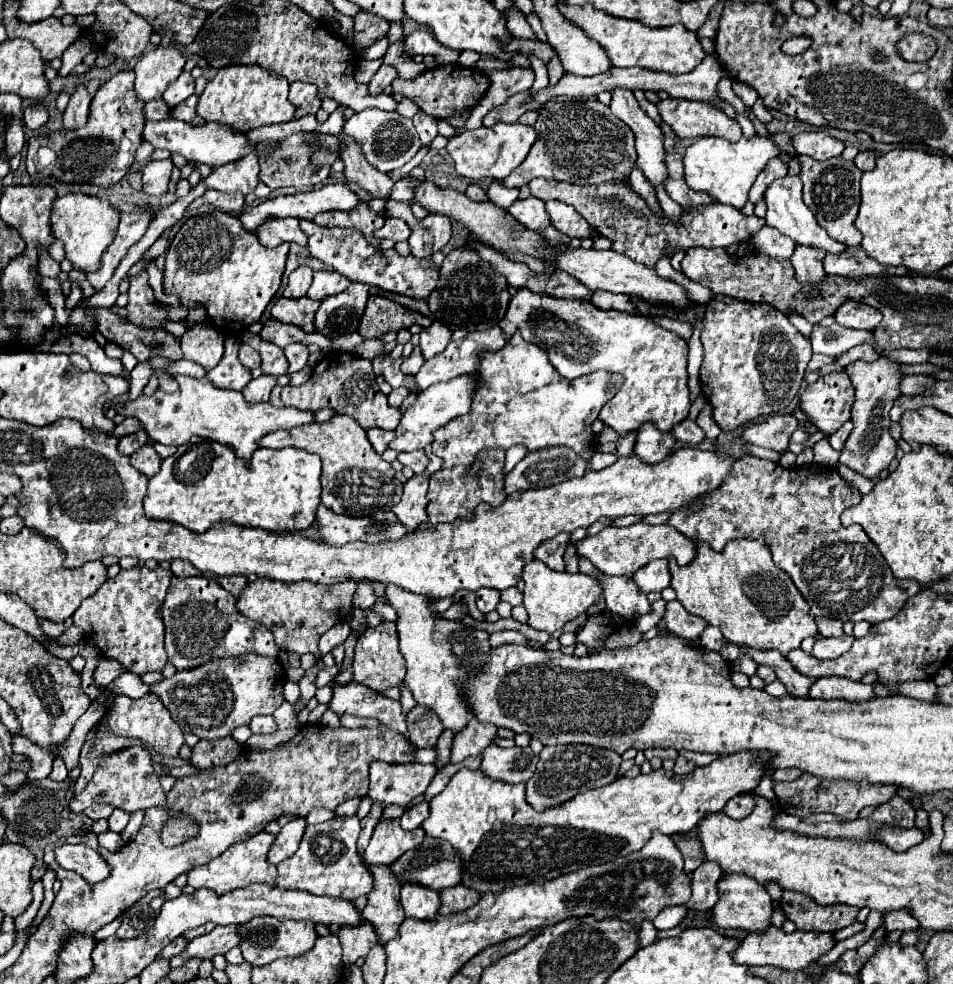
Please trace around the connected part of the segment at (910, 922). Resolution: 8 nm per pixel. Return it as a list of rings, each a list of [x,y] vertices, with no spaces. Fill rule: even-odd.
[[[897,910],[883,916],[883,926],[885,926],[885,932],[893,932],[893,930],[909,932],[909,930],[917,930],[919,922],[907,910]]]

